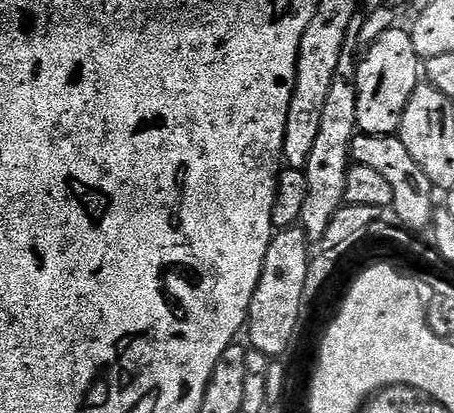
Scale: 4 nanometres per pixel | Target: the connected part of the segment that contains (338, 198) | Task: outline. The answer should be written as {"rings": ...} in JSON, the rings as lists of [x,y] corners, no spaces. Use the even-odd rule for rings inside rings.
{"rings":[[[346,45],[339,57],[331,93],[327,93],[327,102],[323,104],[323,117],[319,121],[319,133],[315,137],[315,146],[311,148],[311,157],[303,168],[307,177],[307,202],[303,205],[300,228],[310,244],[320,244],[331,217],[344,207],[347,173],[351,166],[353,139],[359,134],[357,129],[357,64],[359,51],[353,45]]]}

